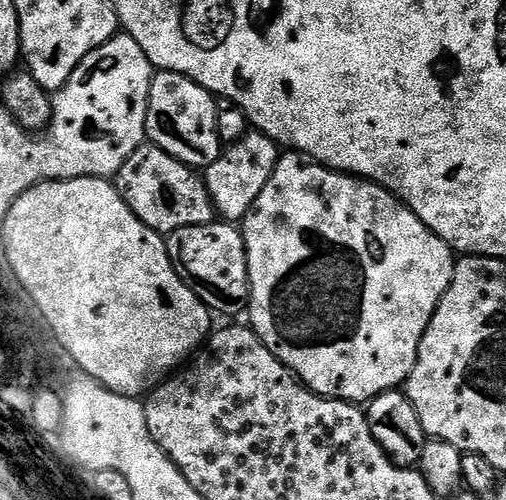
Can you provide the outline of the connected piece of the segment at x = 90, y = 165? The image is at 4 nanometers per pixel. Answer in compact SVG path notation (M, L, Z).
M119 32L107 44L95 48L71 72L71 80L52 95L53 119L49 121L47 133L37 142L37 147L29 154L29 170L37 182L66 182L72 178L112 179L123 164L146 141L147 104L155 67L147 60L147 52L135 44L135 40L124 32Z

